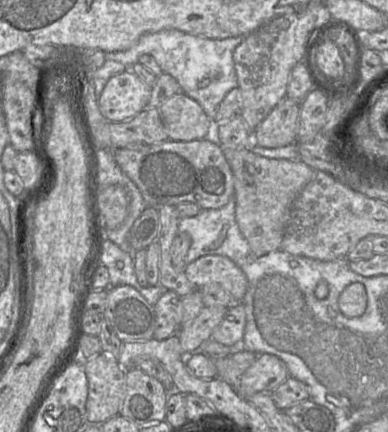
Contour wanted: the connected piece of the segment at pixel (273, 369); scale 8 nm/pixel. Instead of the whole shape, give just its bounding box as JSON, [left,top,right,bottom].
[239,354,289,396]

